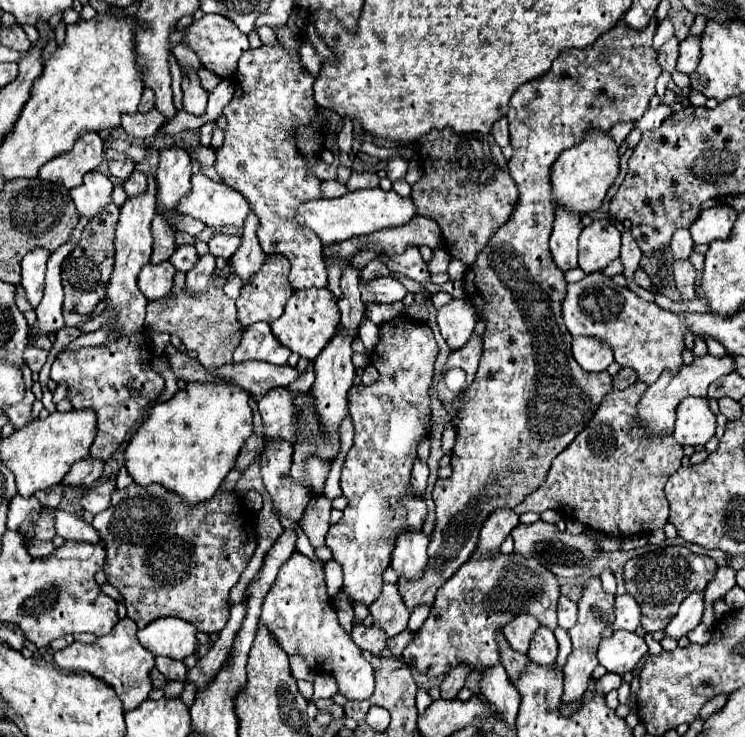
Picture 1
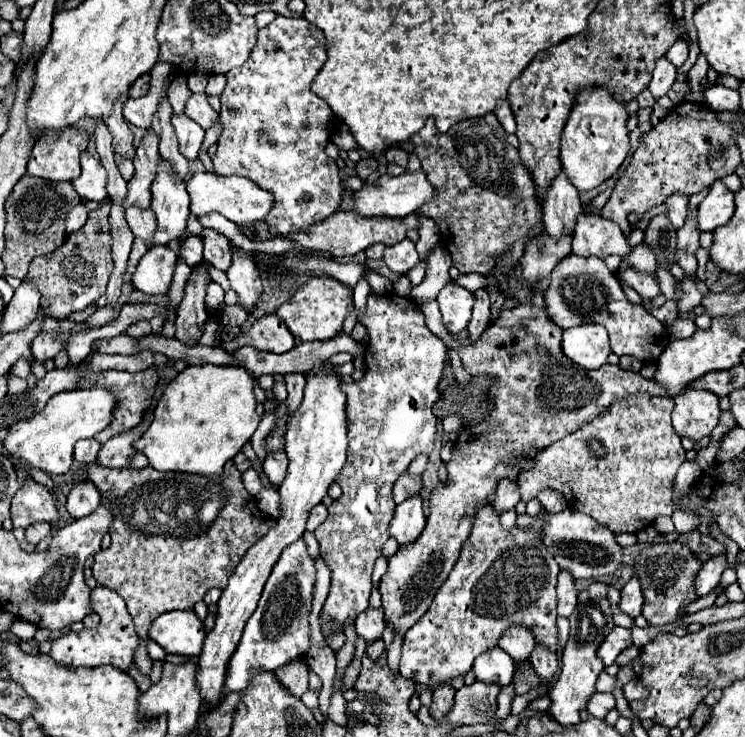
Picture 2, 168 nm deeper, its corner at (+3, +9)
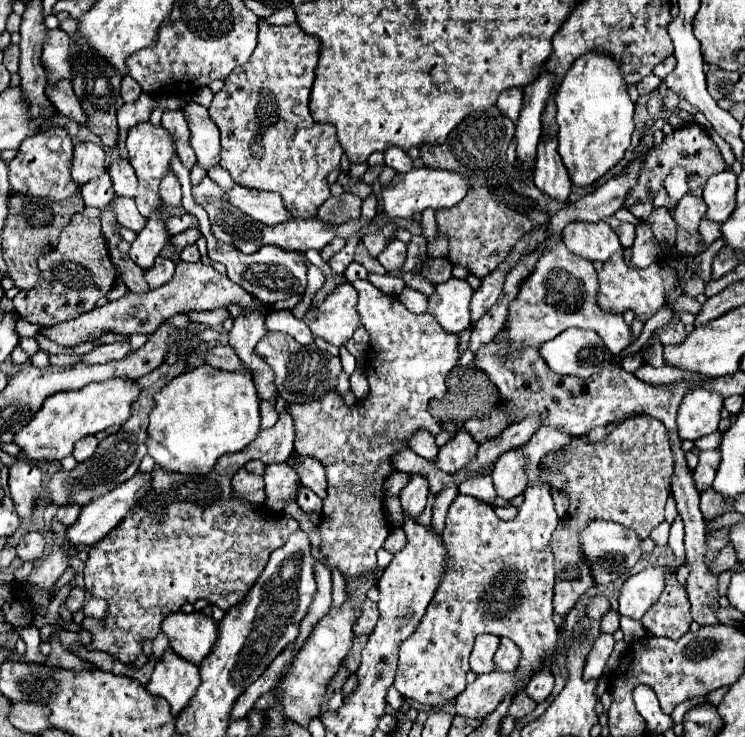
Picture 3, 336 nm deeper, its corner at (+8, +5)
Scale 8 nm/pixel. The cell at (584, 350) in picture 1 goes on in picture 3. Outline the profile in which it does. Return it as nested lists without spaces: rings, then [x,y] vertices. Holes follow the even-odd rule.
[[[567,328],[551,342],[545,342],[539,354],[555,374],[581,378],[603,370],[613,358],[595,332],[581,328]]]

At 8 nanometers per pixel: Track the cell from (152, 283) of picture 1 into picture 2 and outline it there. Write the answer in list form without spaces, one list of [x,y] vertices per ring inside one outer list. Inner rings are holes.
[[[152,246],[140,260],[132,284],[144,294],[166,294],[176,268],[176,252],[168,246]]]

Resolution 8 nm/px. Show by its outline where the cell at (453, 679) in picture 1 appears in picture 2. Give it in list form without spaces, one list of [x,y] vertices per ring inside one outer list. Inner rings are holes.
[[[442,684],[442,686],[434,688],[434,702],[430,706],[430,714],[434,720],[440,720],[452,708],[454,694],[456,694],[456,690],[450,684]]]

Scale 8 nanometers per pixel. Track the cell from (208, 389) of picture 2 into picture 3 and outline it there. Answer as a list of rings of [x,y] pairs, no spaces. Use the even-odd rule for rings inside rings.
[[[209,364],[173,378],[155,396],[147,448],[157,466],[181,474],[207,474],[217,458],[239,452],[259,434],[259,396],[249,370],[225,372]]]

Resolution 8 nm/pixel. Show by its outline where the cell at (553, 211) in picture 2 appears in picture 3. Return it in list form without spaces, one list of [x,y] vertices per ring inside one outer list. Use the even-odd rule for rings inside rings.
[[[541,134],[541,142],[537,144],[537,162],[533,172],[533,182],[539,190],[549,196],[565,202],[571,192],[571,180],[567,176],[567,168],[557,152],[557,136]]]

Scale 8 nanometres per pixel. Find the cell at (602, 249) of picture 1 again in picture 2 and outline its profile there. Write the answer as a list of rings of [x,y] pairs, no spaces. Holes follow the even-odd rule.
[[[580,214],[572,240],[572,254],[576,256],[598,256],[606,258],[610,254],[626,256],[630,246],[620,226],[612,220],[606,220],[596,214]]]

